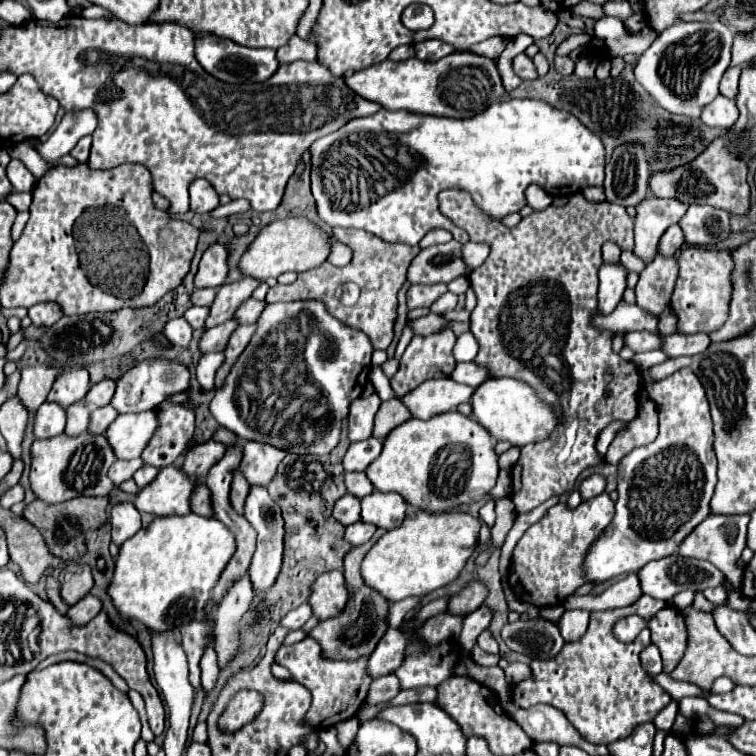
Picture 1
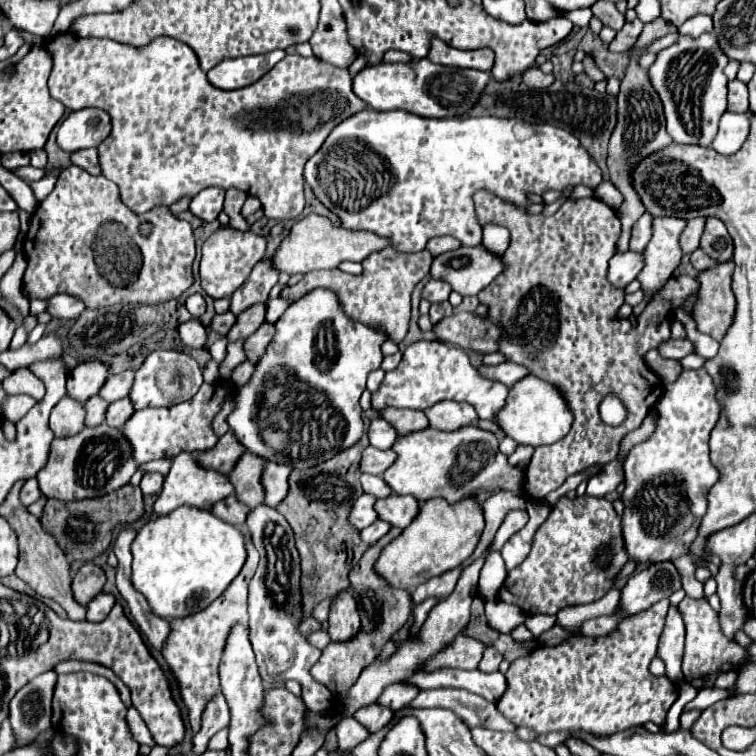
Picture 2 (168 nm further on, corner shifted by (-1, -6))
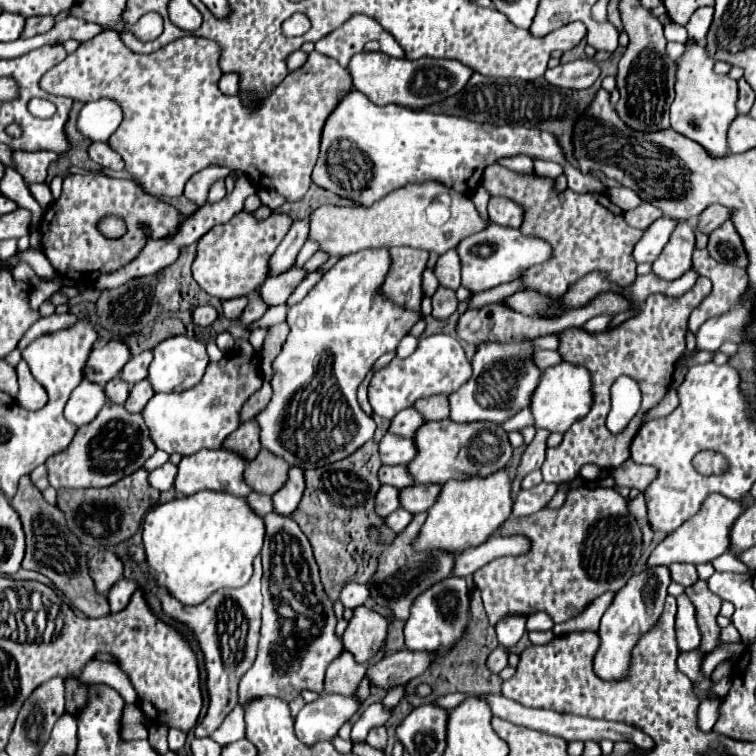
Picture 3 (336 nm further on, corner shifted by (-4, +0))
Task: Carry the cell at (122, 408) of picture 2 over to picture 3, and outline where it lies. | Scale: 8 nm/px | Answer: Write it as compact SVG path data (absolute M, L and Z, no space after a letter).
M143 379L141 383L135 383L133 389L131 389L131 393L129 393L129 399L127 399L127 403L125 403L127 411L141 413L143 407L147 405L147 401L149 401L153 395L155 395L155 391L153 391L153 387L151 387L151 383L149 383L147 379Z

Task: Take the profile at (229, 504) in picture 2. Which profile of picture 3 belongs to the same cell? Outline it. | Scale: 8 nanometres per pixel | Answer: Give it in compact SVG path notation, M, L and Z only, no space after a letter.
M251 493L251 495L247 495L245 499L247 499L247 503L249 503L253 509L257 509L257 515L261 515L261 517L265 517L267 513L273 511L273 501L271 501L271 497L267 497L267 495L263 495L263 493Z

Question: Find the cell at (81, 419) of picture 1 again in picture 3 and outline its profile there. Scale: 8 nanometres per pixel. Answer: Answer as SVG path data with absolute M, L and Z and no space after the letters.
M115 377L115 379L111 379L111 381L105 385L105 393L107 393L109 401L113 401L113 403L121 403L121 405L125 403L129 391L131 391L129 383L125 383L121 377Z

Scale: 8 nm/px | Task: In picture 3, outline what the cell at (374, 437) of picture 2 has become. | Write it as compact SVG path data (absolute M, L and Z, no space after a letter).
M407 407L405 411L397 413L395 419L391 421L391 429L389 433L395 433L395 435L405 435L405 437L415 437L417 429L425 423L423 415L415 409L415 407Z

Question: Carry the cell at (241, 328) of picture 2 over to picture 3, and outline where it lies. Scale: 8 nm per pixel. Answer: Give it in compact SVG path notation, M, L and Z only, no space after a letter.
M289 267L285 273L269 277L265 281L265 285L261 287L261 297L265 299L265 303L269 303L271 307L281 305L289 299L289 295L295 291L295 287L305 279L307 271L303 267Z

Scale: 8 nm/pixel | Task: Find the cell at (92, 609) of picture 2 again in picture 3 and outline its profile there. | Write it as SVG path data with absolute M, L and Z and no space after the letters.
M119 579L113 589L109 591L109 605L111 605L111 611L123 611L131 599L131 595L137 591L137 581L133 579Z

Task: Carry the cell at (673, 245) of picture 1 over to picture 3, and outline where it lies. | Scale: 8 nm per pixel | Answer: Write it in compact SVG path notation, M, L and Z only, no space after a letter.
M711 205L711 207L707 207L701 215L699 215L699 225L697 225L697 229L701 229L703 233L711 233L711 231L715 231L721 223L725 223L727 219L731 219L731 209L729 207L725 207L725 205Z

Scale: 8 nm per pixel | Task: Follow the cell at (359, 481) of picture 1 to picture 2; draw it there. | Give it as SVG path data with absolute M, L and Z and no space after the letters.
M362 475L360 477L360 483L362 483L362 491L368 493L368 495L374 495L374 497L386 497L390 495L390 487L386 483L382 483L382 477L374 477L374 475Z

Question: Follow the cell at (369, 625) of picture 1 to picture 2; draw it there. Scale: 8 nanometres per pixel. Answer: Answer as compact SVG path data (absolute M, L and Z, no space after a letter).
M390 529L378 543L374 543L372 547L368 547L368 551L362 555L362 559L358 561L358 565L350 571L350 583L352 583L352 591L354 591L354 599L358 605L358 613L360 613L360 631L342 643L332 641L328 647L322 649L322 657L318 659L318 663L310 669L312 677L326 685L336 697L342 697L348 693L350 685L354 685L354 681L358 679L358 673L370 665L370 661L374 661L384 643L408 621L410 617L410 609L412 609L412 599L408 591L398 591L398 613L396 613L396 589L390 589L386 585L386 581L382 581L376 573L374 573L374 561L378 559L380 551L384 545L388 545L392 539L396 539L400 535L402 529Z

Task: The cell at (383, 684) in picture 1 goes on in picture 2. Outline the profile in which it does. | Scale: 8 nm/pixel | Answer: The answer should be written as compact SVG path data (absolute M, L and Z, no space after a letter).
M370 703L366 707L360 707L354 713L354 719L360 721L364 727L368 727L372 733L380 731L384 725L388 725L388 721L392 719L394 711L390 711L388 707L380 705L380 703Z

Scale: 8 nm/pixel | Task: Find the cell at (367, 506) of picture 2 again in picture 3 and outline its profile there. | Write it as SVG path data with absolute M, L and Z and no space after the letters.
M383 485L381 491L377 493L377 513L381 517L387 517L395 509L399 509L399 489L391 485Z

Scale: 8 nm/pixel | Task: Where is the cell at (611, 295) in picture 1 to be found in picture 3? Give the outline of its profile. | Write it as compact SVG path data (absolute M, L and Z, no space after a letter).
M659 217L655 223L651 223L645 229L641 241L637 243L637 247L633 251L635 261L637 263L653 263L657 259L657 255L661 253L661 249L665 247L665 243L669 241L677 223L679 221L669 219L669 217Z

